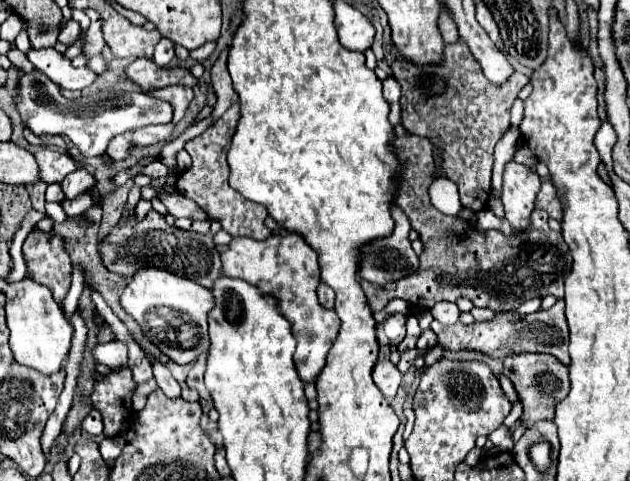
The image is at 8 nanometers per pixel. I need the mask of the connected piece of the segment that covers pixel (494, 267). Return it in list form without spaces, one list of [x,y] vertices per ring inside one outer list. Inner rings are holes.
[[[398,136],[394,148],[398,148],[400,158],[406,162],[396,204],[420,234],[424,252],[420,256],[418,272],[402,278],[402,282],[378,286],[362,280],[368,304],[374,312],[382,310],[392,298],[404,298],[414,308],[432,308],[440,300],[456,302],[456,298],[464,296],[478,308],[506,312],[516,310],[530,298],[542,298],[548,294],[554,294],[556,298],[564,296],[564,278],[570,274],[570,254],[562,242],[562,234],[558,250],[558,232],[548,228],[548,214],[544,210],[534,210],[528,228],[504,236],[504,242],[498,240],[498,248],[494,246],[490,250],[486,248],[484,230],[458,216],[446,216],[432,206],[428,196],[428,188],[434,180],[432,142],[422,136]]]

